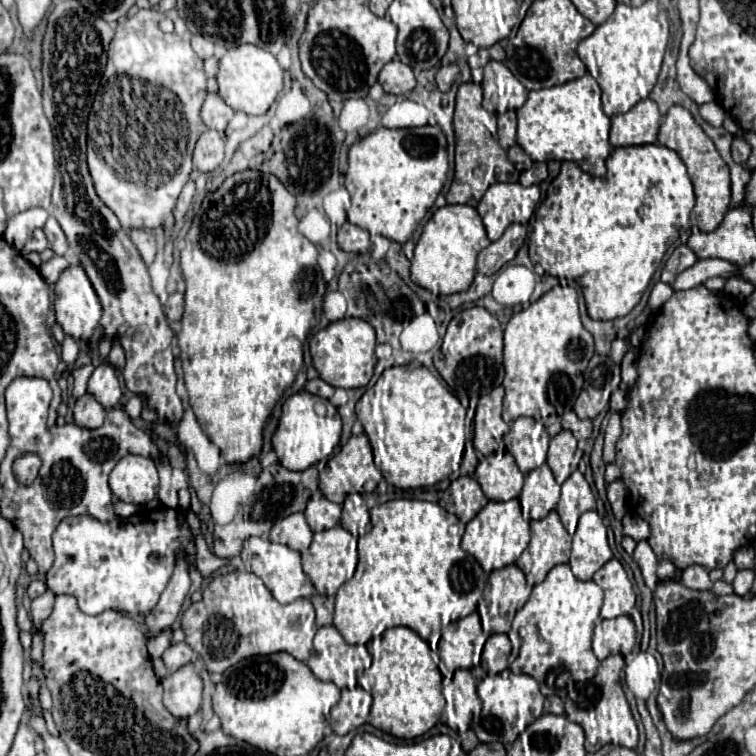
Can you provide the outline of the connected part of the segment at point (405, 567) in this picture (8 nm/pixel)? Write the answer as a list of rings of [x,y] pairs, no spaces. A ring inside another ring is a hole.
[[[400,498],[374,506],[370,510],[372,530],[358,538],[358,564],[354,576],[340,586],[336,592],[336,614],[334,626],[348,644],[366,644],[374,636],[380,636],[386,628],[406,626],[418,632],[432,650],[432,660],[440,663],[438,646],[442,634],[433,633],[448,622],[460,620],[476,612],[478,600],[486,586],[486,574],[474,556],[460,548],[460,538],[464,534],[464,524],[448,514],[437,503],[419,499]]]

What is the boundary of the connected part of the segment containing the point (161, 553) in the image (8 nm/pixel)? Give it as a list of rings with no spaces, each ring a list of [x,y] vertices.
[[[158,508],[140,516],[138,522],[114,518],[102,524],[90,516],[74,516],[60,522],[54,532],[56,560],[46,574],[54,594],[72,594],[84,614],[96,616],[104,610],[126,614],[148,614],[164,592],[176,562],[176,552],[186,548],[196,560],[196,548],[188,526],[180,526],[180,512]]]

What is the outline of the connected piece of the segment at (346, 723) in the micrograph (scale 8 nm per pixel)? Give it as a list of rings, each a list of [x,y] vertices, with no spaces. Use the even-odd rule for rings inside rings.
[[[356,686],[352,690],[342,688],[342,698],[332,708],[332,718],[330,718],[332,730],[340,736],[356,730],[358,726],[362,726],[366,722],[371,705],[372,695],[364,688],[360,688],[360,686]]]

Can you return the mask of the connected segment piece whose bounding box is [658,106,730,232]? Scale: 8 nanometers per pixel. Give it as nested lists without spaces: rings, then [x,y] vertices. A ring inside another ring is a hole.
[[[672,106],[664,116],[664,122],[658,132],[658,144],[674,150],[688,168],[688,176],[692,178],[696,192],[696,206],[690,214],[690,222],[698,226],[702,232],[712,232],[724,220],[724,214],[730,208],[730,172],[726,162],[720,158],[714,142],[706,136],[706,132],[694,122],[692,114],[682,106]]]

